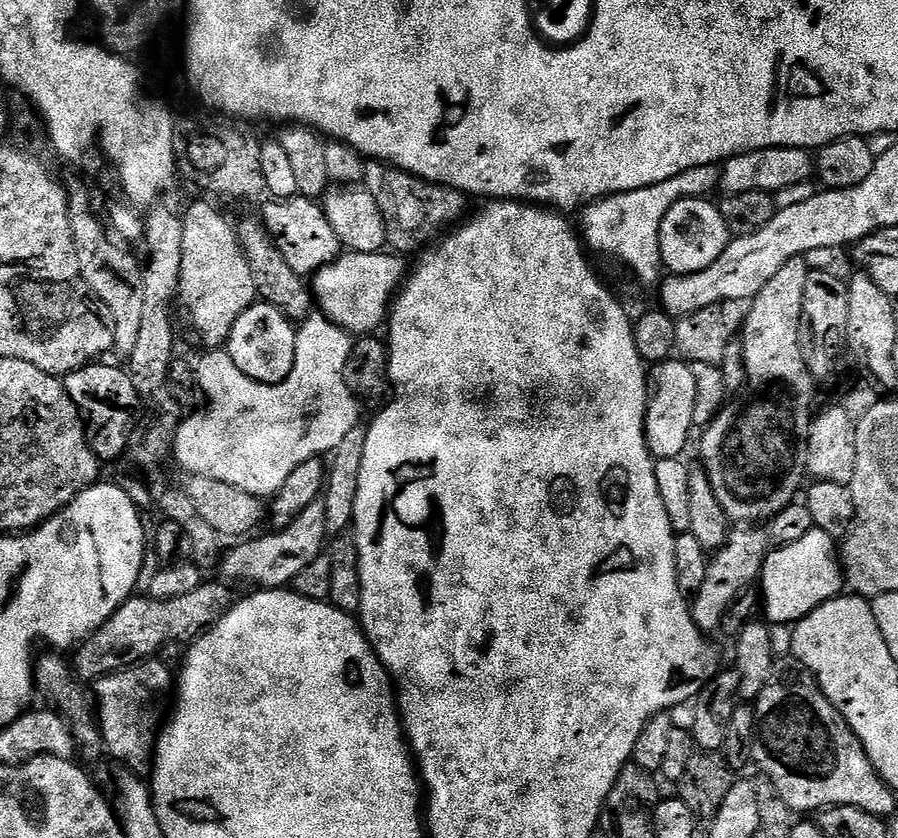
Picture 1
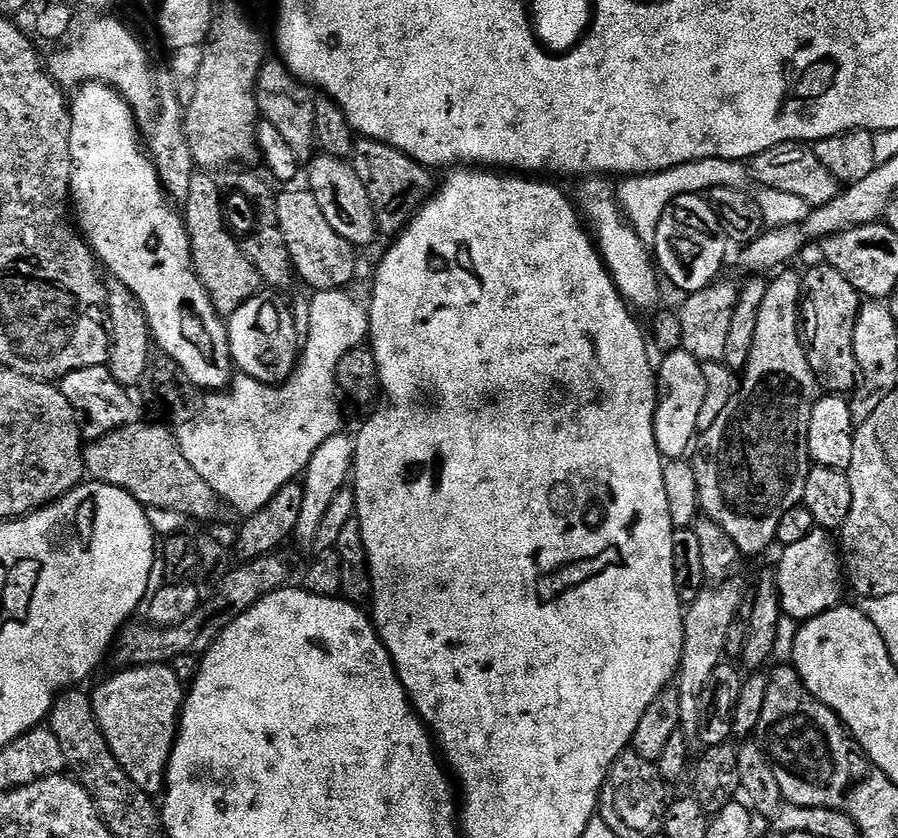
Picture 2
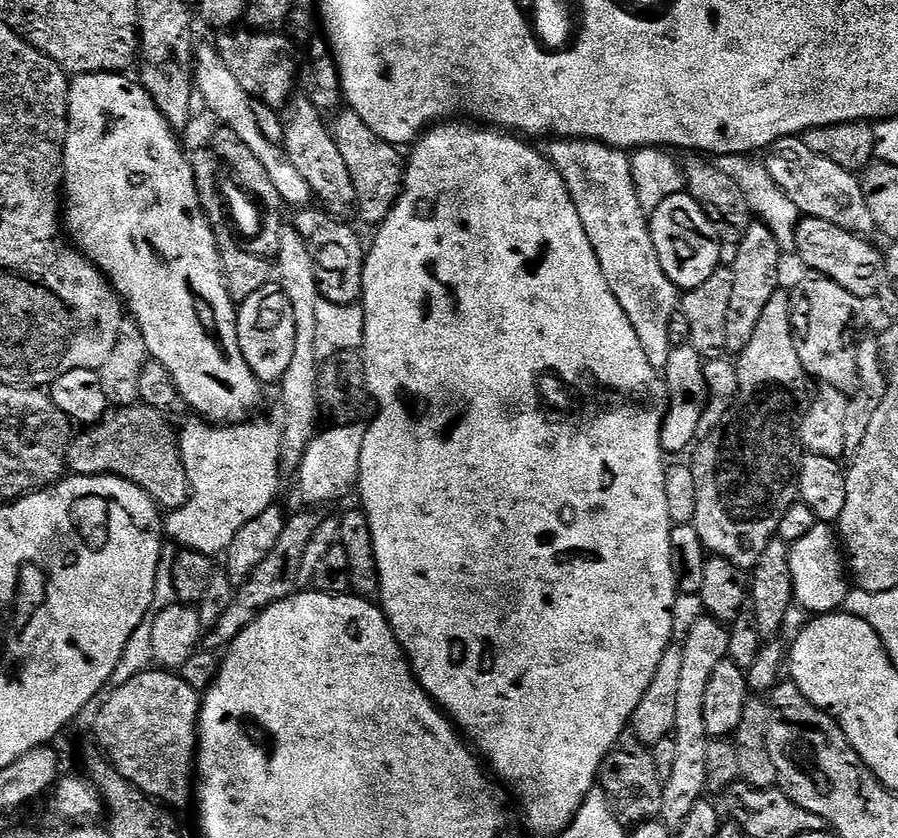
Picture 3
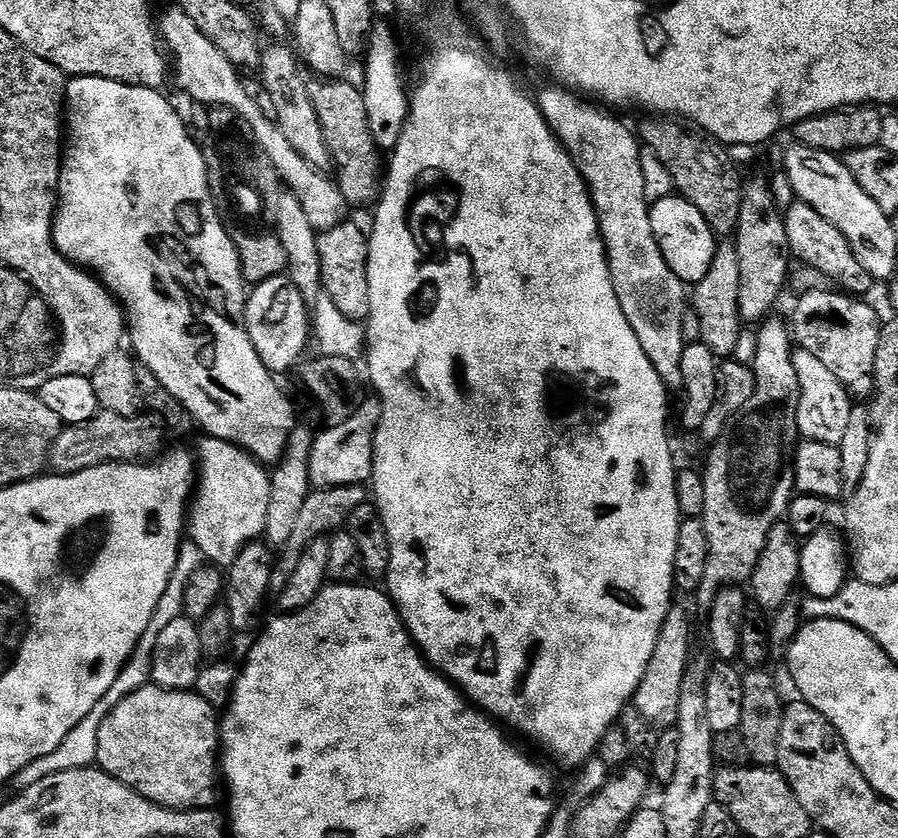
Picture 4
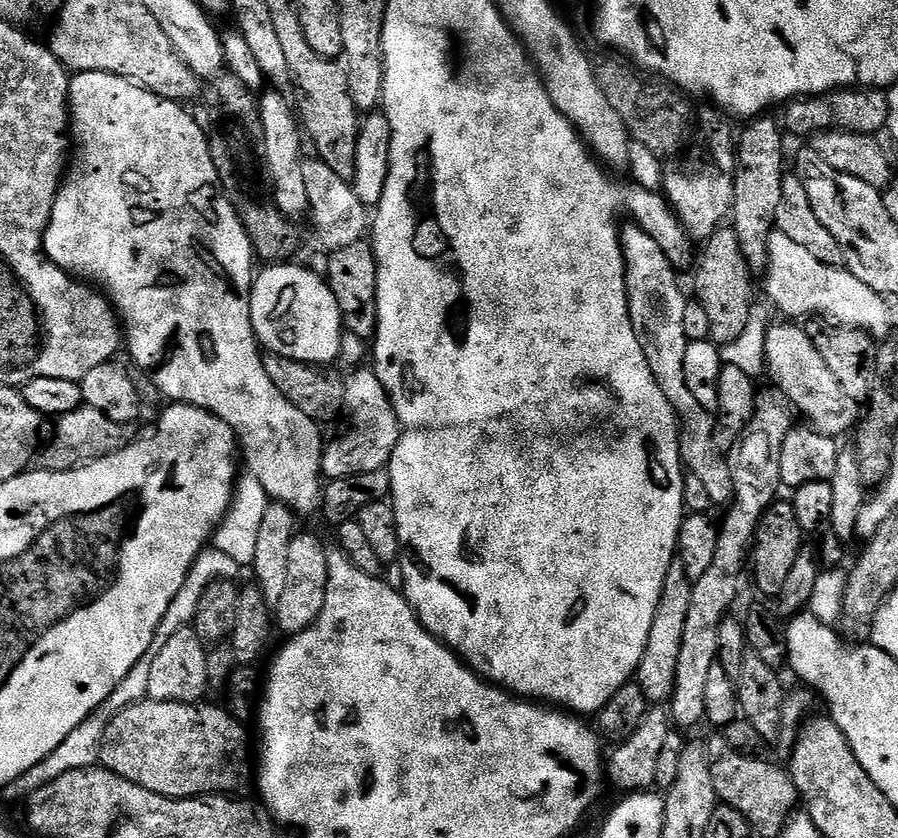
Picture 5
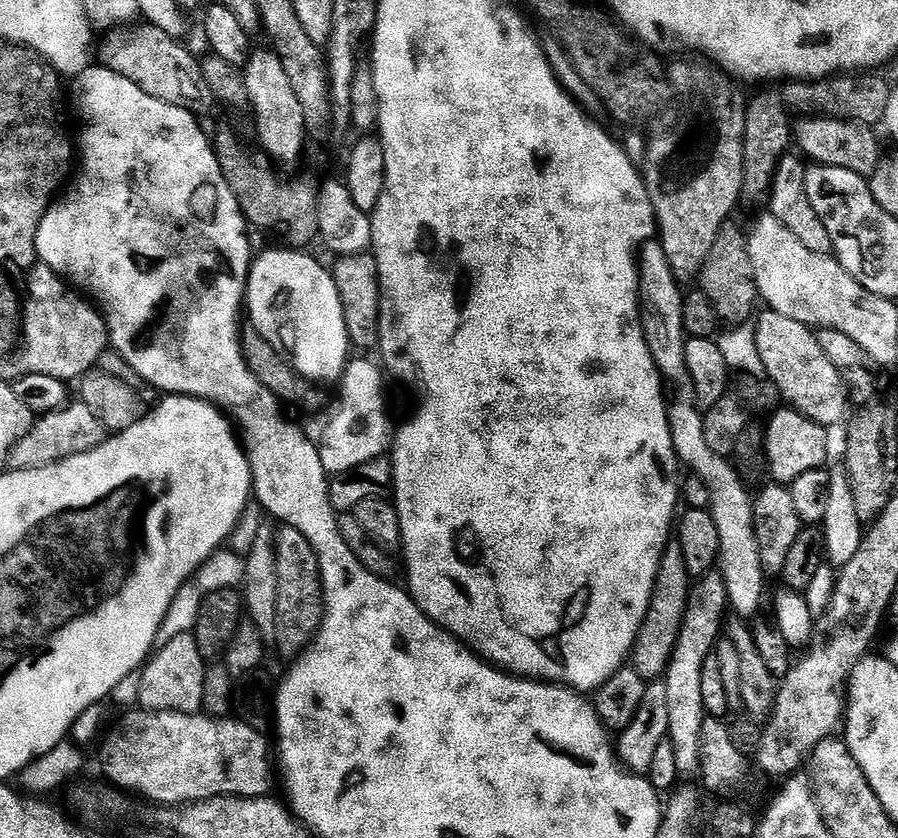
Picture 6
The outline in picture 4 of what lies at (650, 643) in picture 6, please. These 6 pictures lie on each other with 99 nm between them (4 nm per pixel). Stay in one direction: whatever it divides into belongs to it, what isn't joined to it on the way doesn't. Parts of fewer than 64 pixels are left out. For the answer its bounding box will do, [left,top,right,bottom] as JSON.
[634,606,693,729]

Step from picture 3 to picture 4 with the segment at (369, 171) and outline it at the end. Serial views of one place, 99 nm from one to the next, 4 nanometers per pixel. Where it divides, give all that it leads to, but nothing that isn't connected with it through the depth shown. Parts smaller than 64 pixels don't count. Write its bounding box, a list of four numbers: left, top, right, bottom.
[309,78,382,204]

